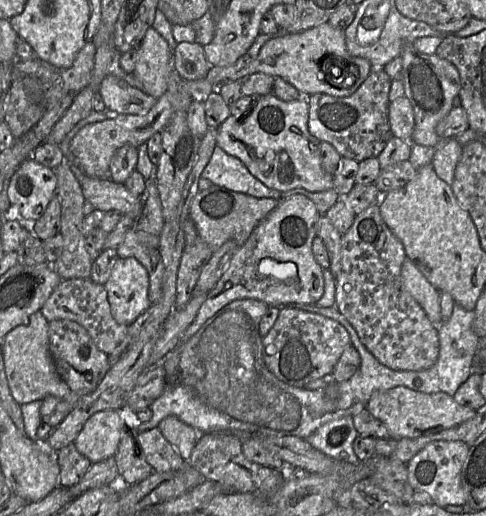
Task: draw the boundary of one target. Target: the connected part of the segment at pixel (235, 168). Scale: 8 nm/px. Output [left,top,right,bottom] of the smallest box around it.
[201,145,283,200]

